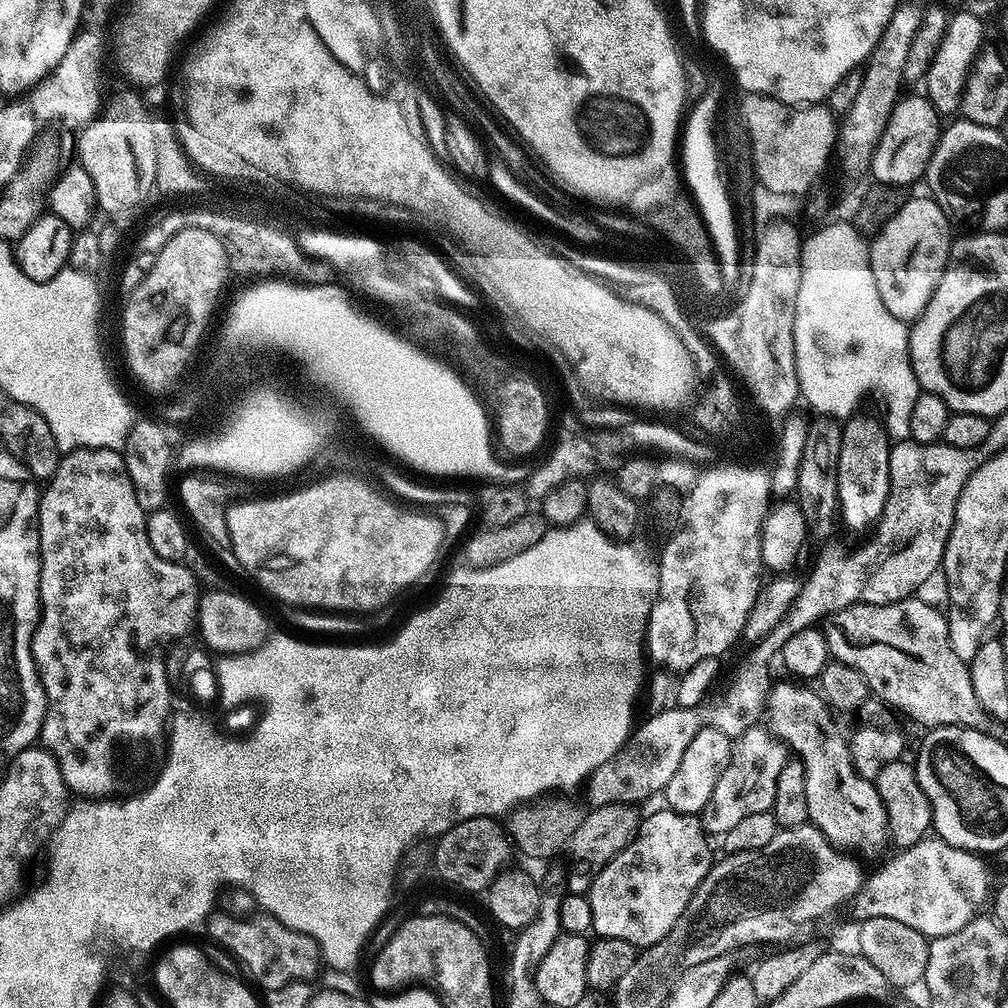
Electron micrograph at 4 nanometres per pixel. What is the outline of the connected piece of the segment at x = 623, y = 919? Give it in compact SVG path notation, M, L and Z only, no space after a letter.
M661 807L661 812L645 815L640 822L636 837L594 878L587 892L590 910L594 910L592 932L597 937L622 938L622 942L630 942L637 950L643 950L662 942L670 930L674 930L674 922L682 918L682 910L690 902L694 890L706 878L712 868L714 855L708 845L710 839L699 815L687 816L681 812L673 812L671 808Z

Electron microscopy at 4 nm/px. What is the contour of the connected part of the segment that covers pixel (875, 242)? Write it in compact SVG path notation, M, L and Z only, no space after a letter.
M931 195L905 199L904 204L870 240L869 262L873 268L879 297L895 318L916 320L926 310L938 282L948 265L954 239L948 215Z

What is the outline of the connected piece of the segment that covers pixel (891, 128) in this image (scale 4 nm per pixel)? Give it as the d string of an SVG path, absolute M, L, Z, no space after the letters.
M901 95L890 114L890 122L886 122L886 130L882 130L882 138L872 155L870 176L875 183L895 186L907 186L923 177L928 171L928 163L940 141L942 117L934 110L927 96Z

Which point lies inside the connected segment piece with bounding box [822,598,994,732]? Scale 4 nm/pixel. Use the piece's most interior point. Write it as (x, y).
(902, 649)

